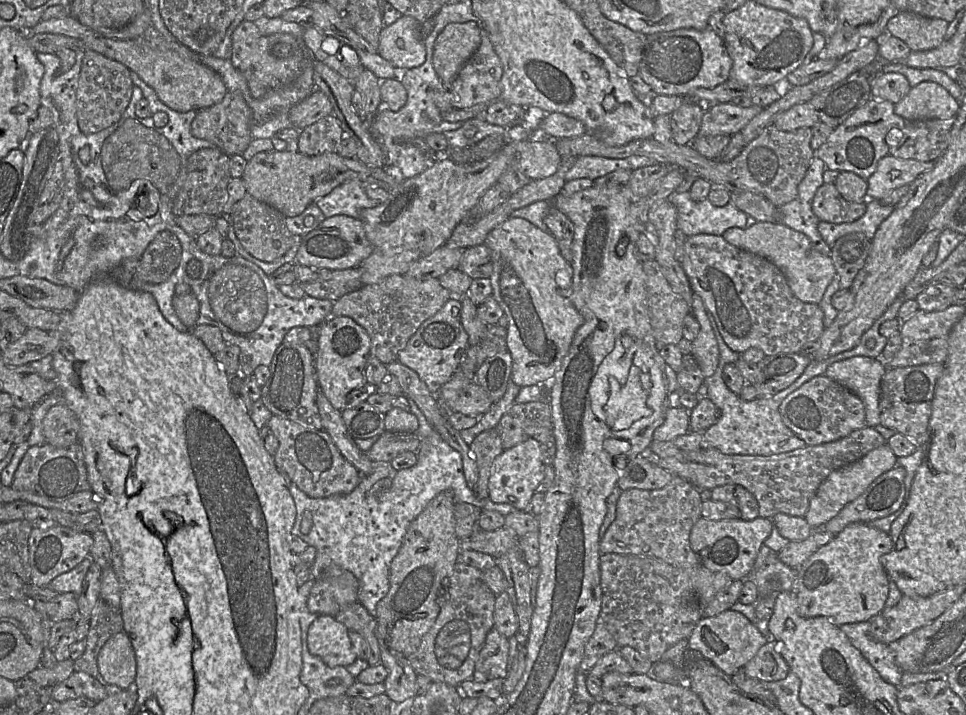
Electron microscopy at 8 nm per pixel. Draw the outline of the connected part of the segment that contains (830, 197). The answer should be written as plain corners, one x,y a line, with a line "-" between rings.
824,183
812,200
812,211
820,221
834,224
853,222
866,211
866,201
848,201
840,194
835,184

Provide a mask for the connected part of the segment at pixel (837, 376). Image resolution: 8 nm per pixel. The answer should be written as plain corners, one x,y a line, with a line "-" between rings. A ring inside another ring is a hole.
854,356
834,362
824,375
861,398
866,426
875,427
880,424
880,384
887,369
879,358

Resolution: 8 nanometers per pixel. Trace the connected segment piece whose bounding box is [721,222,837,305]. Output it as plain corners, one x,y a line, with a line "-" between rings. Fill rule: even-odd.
757,222
747,228
732,227
721,236
737,248
770,260
783,272
793,294
805,303
819,305
837,274
830,256
820,253
805,234
779,222

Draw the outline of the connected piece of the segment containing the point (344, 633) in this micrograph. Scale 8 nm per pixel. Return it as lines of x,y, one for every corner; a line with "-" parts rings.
317,617
308,630
309,652
322,659
329,667
346,667
353,664
357,655
353,650
348,629
334,617

